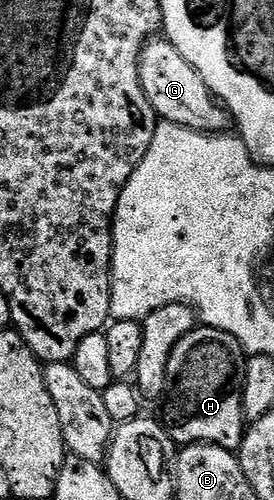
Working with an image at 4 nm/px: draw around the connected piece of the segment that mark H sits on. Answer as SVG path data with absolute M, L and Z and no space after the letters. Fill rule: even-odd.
M210 325L195 327L175 343L175 351L171 351L171 359L167 359L165 395L159 402L159 420L178 446L218 445L234 451L240 449L247 428L243 411L246 360L246 351L235 335L227 335L227 331L219 331Z

